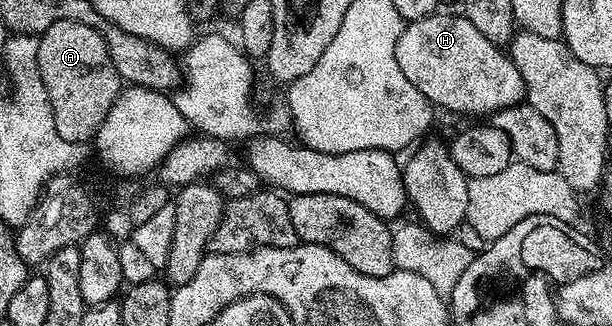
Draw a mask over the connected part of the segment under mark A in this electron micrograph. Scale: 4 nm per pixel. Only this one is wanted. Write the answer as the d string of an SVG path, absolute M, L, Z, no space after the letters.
M57 20L38 39L39 71L45 92L49 92L57 133L61 140L90 143L121 93L121 79L113 68L109 48L93 27L77 20Z

